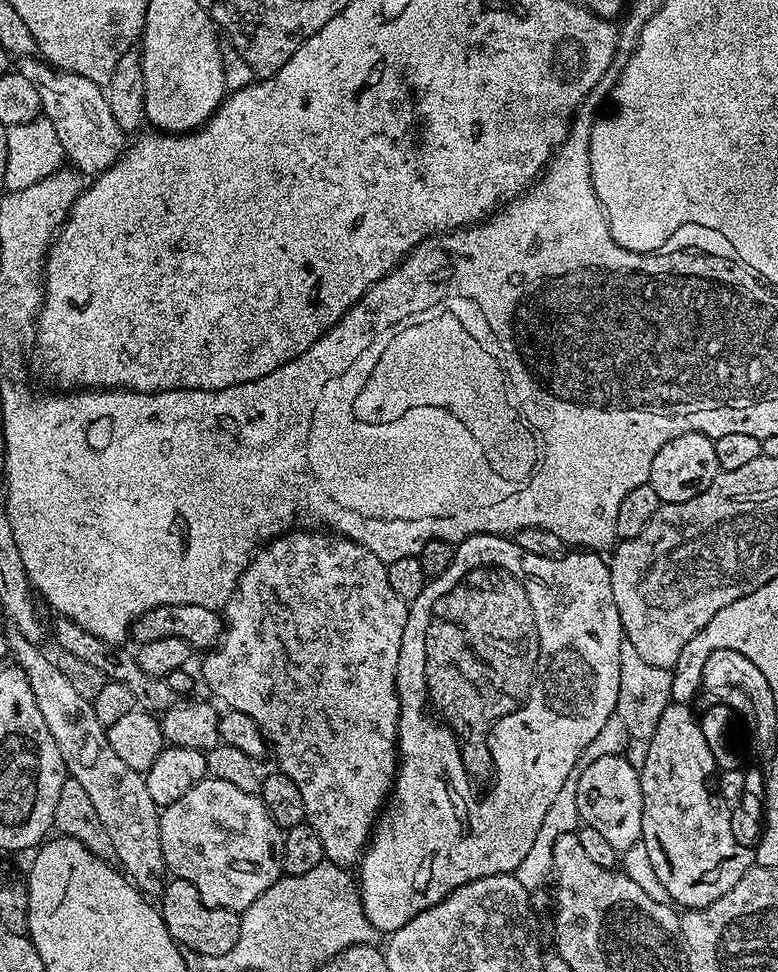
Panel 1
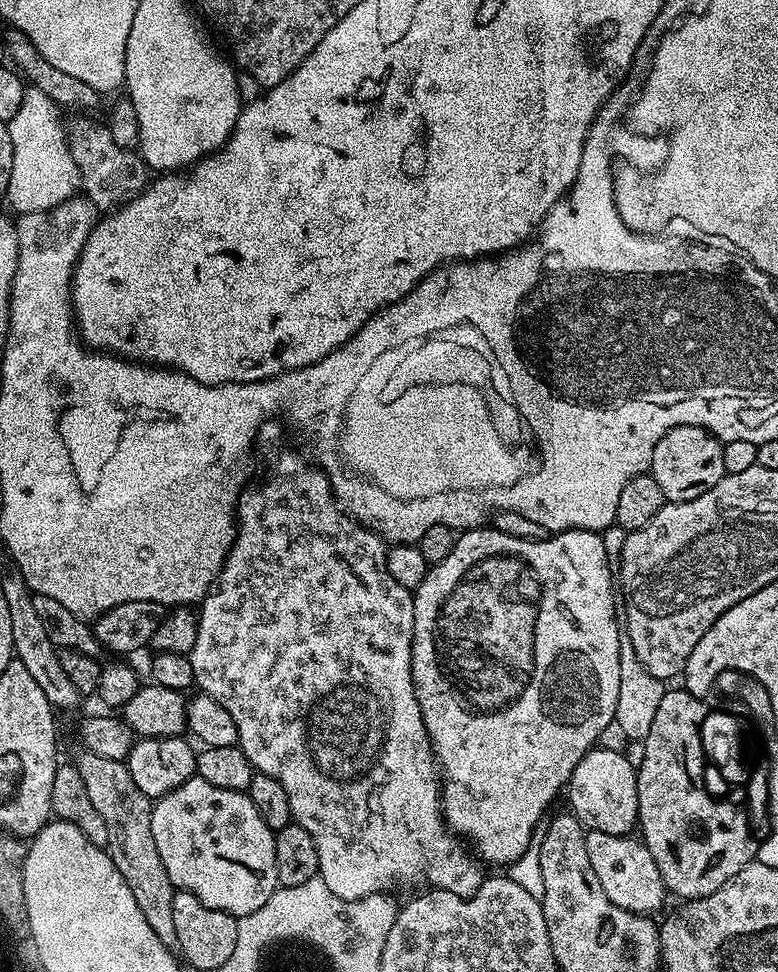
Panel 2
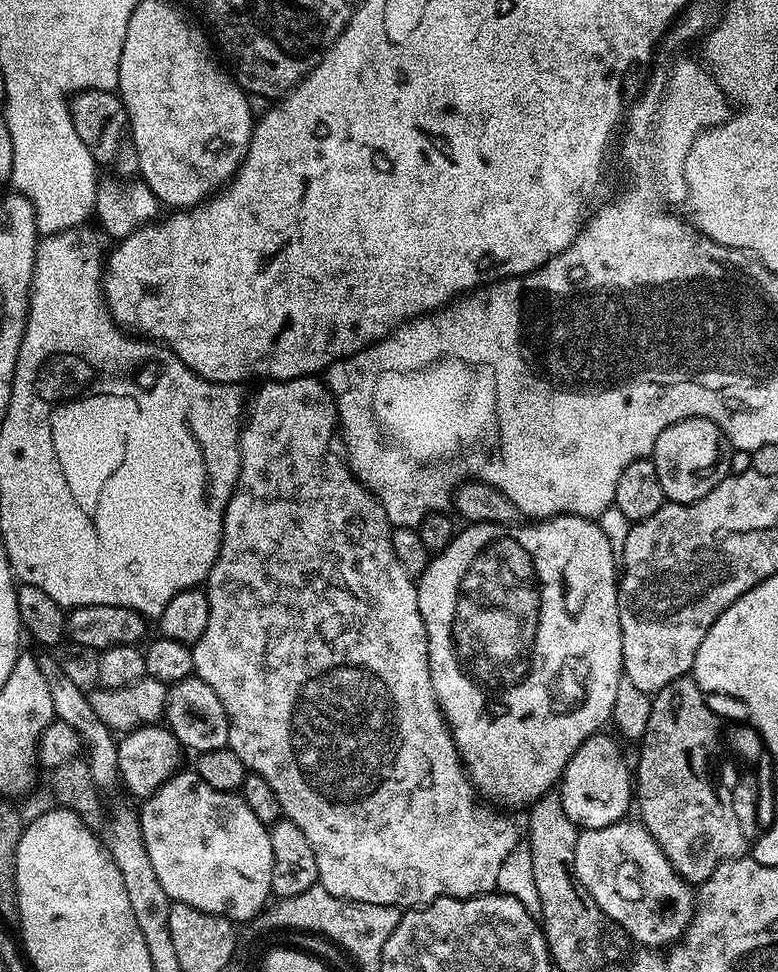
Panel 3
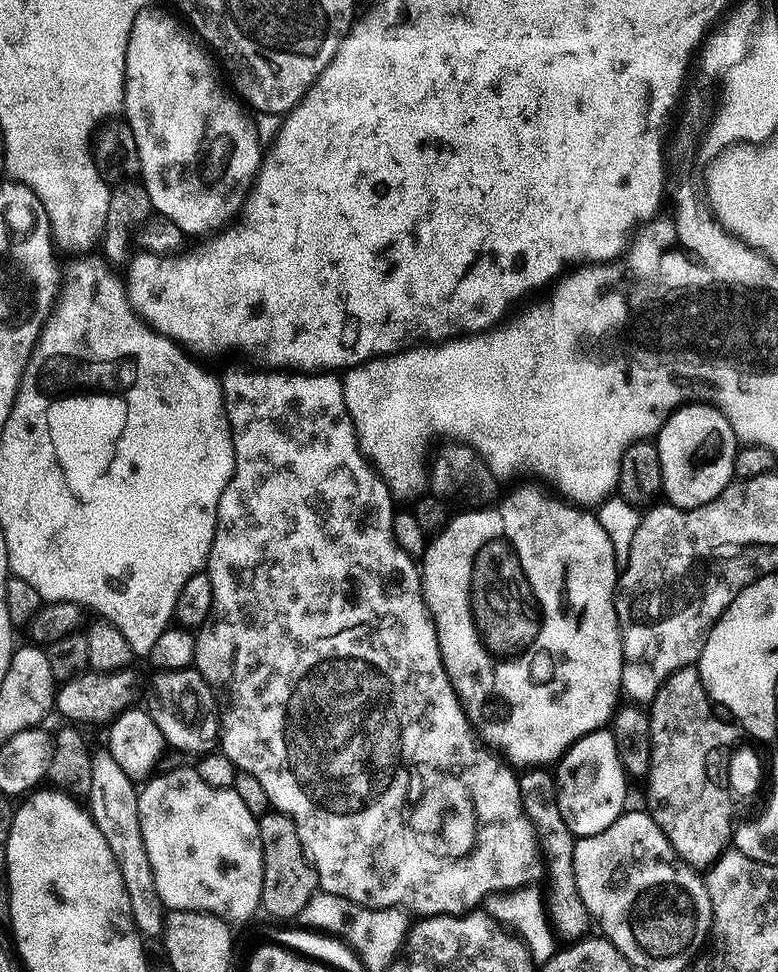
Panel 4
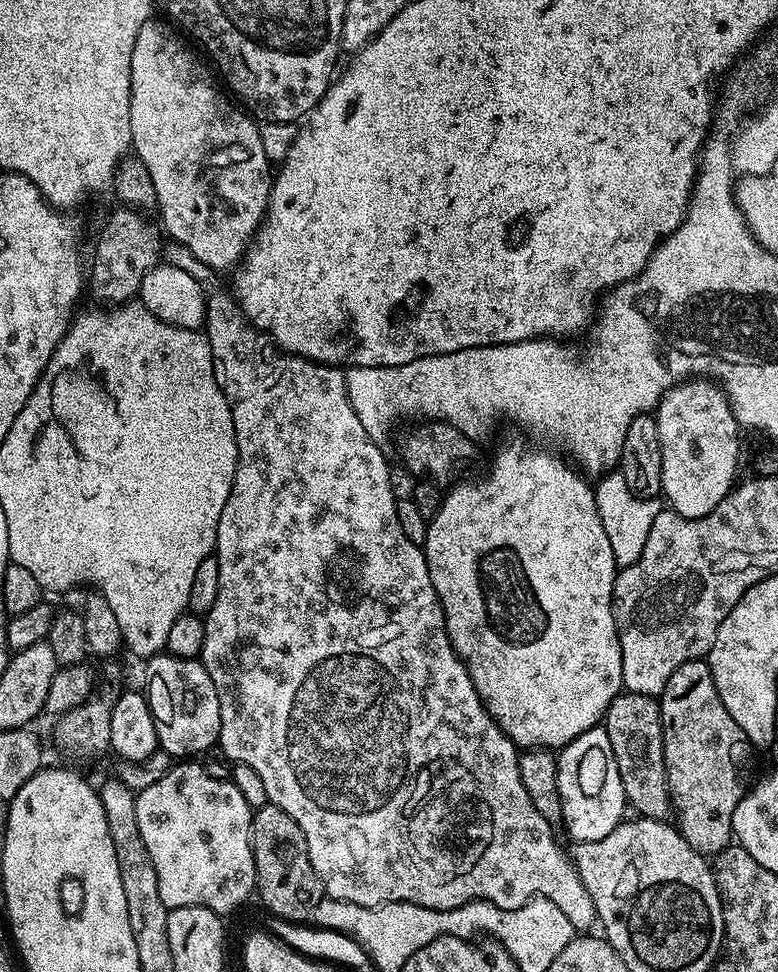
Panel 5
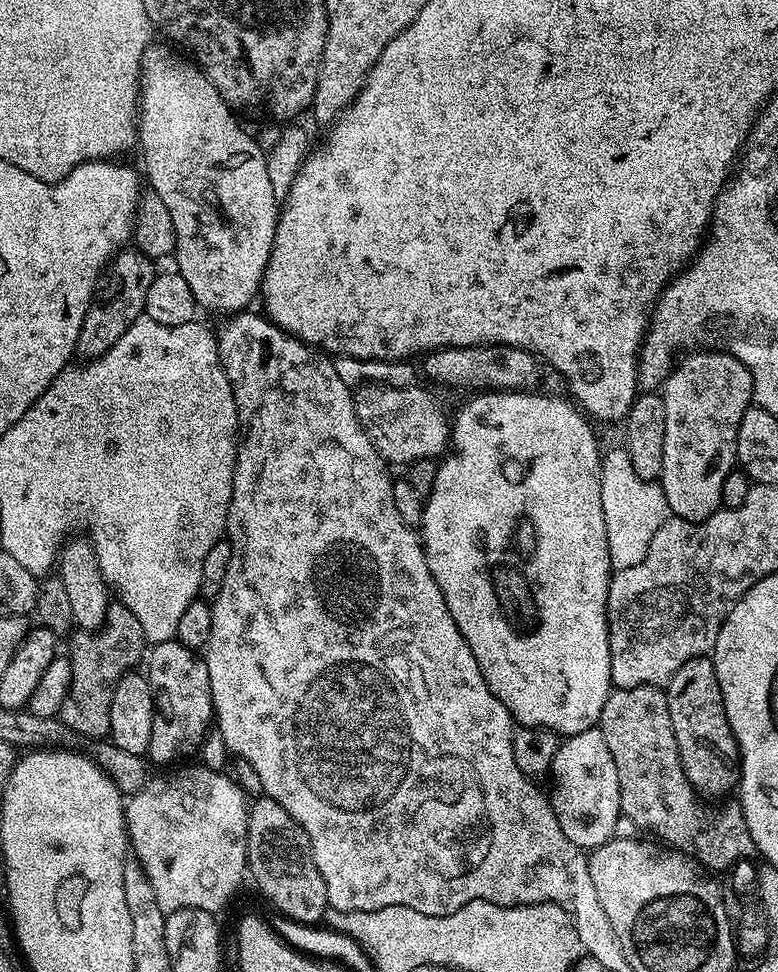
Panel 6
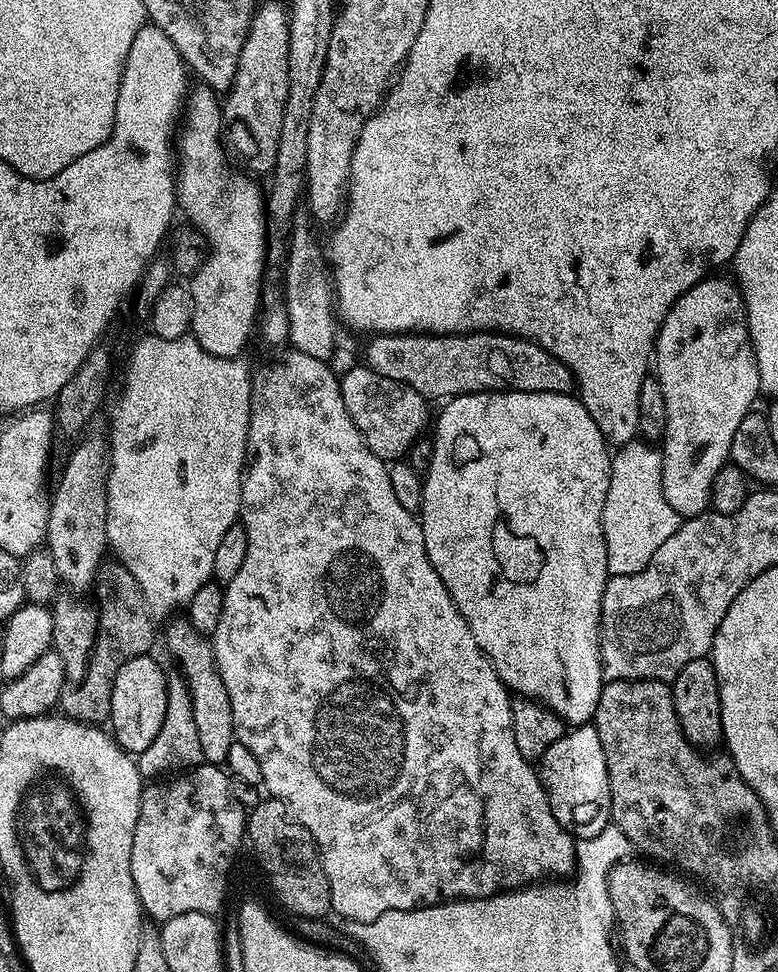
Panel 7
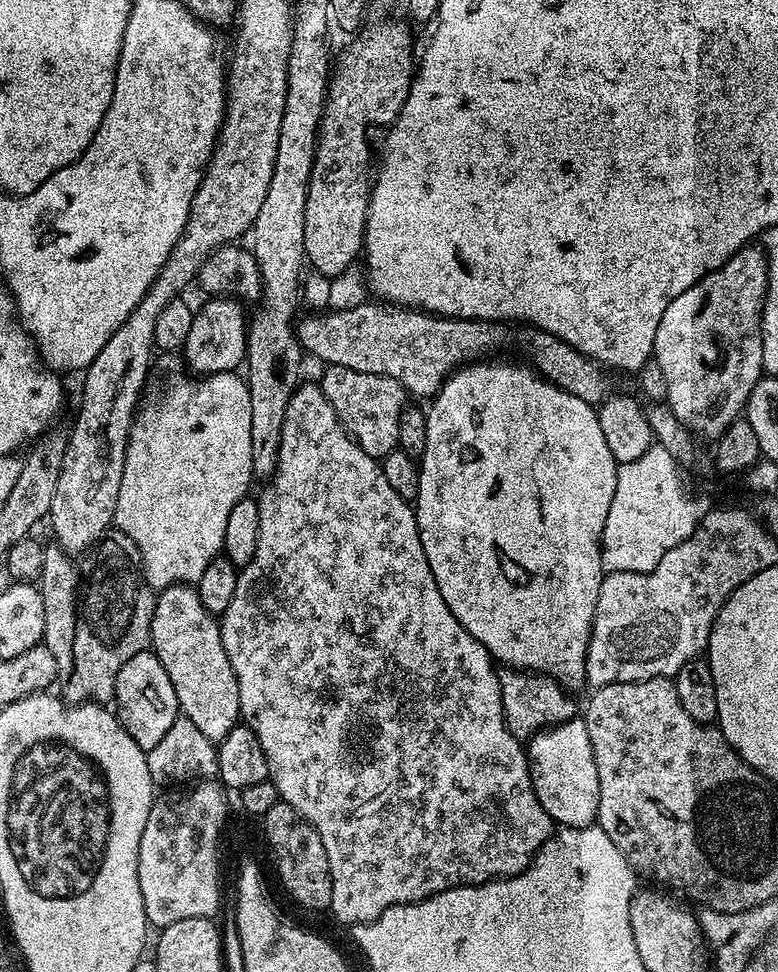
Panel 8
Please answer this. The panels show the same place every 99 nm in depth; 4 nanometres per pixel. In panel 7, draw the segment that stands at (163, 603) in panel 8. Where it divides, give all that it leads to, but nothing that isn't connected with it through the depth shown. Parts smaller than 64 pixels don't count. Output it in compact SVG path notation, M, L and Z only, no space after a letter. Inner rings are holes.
M172 618L167 621L164 644L170 655L176 659L179 675L188 683L190 698L194 706L194 727L198 729L198 743L202 745L204 760L217 766L224 764L230 746L236 743L234 714L230 710L230 694L222 686L222 678L216 669L216 659L212 653L209 637L204 636L186 618Z

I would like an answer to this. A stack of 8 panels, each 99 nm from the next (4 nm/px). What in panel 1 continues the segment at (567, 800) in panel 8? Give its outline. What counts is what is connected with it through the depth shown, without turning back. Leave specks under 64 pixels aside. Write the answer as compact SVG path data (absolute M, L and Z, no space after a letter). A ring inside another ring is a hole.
M627 755L602 756L591 761L592 765L579 777L578 802L580 806L580 819L587 827L598 830L610 846L614 846L617 853L624 854L627 848L641 843L644 835L644 791L640 785L640 773L637 765L627 760Z

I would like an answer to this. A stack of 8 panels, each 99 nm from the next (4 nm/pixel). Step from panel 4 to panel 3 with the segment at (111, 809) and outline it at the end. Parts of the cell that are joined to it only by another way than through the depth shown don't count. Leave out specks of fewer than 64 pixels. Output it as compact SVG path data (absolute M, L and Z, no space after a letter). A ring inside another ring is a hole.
M41 655L39 662L42 674L46 674L46 682L50 686L50 698L54 702L56 711L55 719L66 722L66 726L70 726L79 734L80 743L86 749L86 759L90 766L90 774L94 774L96 787L107 790L107 788L114 787L115 784L119 785L121 779L118 770L118 750L116 749L118 740L102 722L102 718L98 718L98 714L94 714L94 706L89 693L83 688L74 686L74 682L70 682L70 678L66 678L66 674L62 674L62 668L58 666L55 655Z

